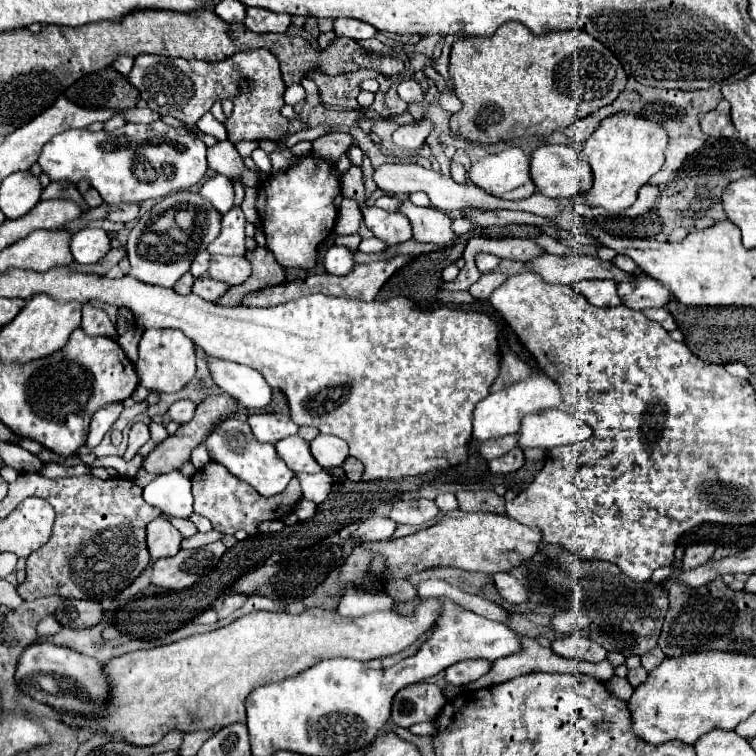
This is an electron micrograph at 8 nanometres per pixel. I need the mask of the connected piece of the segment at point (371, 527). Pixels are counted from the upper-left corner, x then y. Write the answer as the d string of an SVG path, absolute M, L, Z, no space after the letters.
M369 518L363 522L355 532L351 532L349 542L359 544L361 542L381 542L391 538L395 532L395 524L389 518Z

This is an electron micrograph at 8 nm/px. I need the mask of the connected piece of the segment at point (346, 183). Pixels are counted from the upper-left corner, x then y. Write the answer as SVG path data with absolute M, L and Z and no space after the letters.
M351 166L343 178L341 178L341 196L353 198L357 202L365 202L365 188L363 188L363 178L361 178L361 168Z

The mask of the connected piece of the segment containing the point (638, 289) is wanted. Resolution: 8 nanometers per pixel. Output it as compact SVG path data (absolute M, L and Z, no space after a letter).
M635 272L633 282L617 282L617 288L623 304L633 310L661 308L671 296L665 284L649 278L645 272Z

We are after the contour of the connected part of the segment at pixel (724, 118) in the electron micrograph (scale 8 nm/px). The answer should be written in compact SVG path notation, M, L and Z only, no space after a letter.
M717 110L705 114L705 118L701 120L701 128L705 134L715 138L731 138L735 132L729 112L717 112Z

